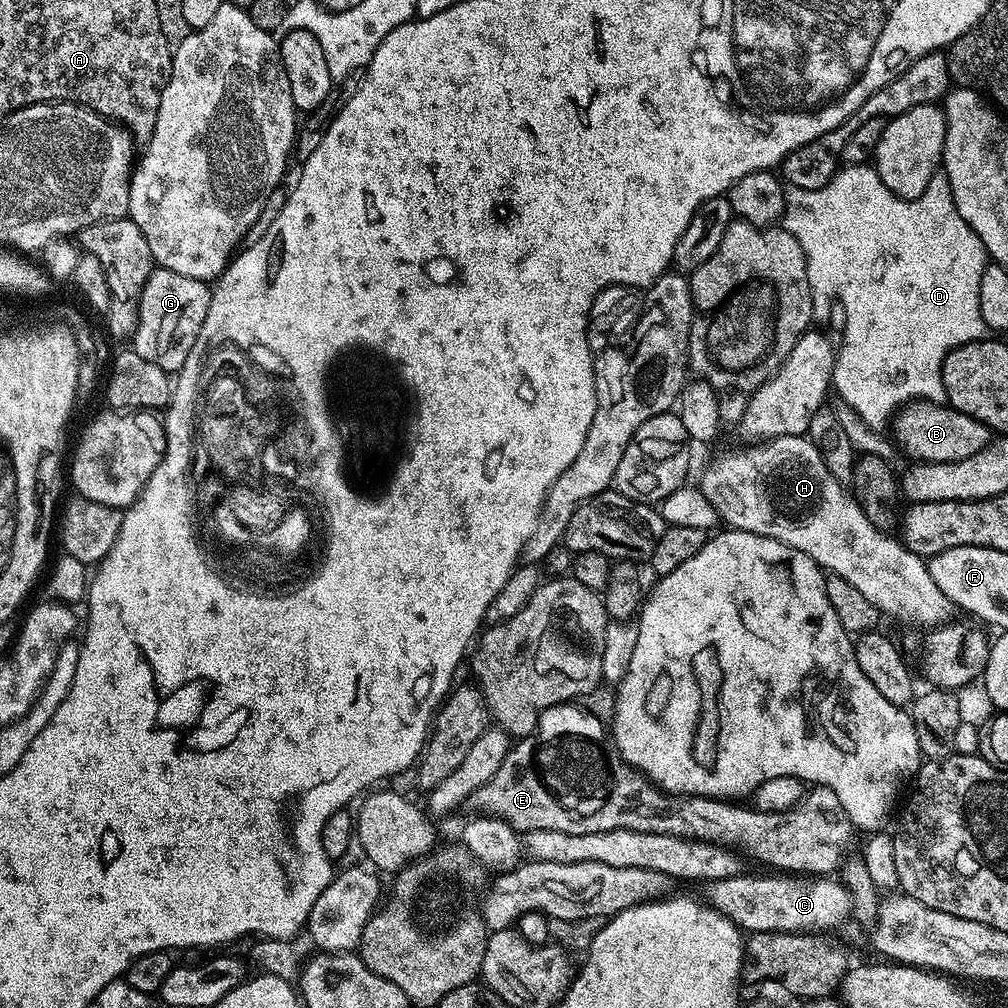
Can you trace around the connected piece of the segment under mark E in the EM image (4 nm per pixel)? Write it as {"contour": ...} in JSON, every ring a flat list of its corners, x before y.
{"contour":[[535,735,519,737,511,745,505,760,498,768,498,772,474,795,475,802,481,804,483,811,493,814,507,821,509,826,515,828,517,833,523,834,534,830,546,830,547,832,561,832,571,836,582,834,602,834,610,830,626,830,626,822,632,816,632,808,636,810,634,797,638,794,633,784,626,783,620,787,618,796,612,796,607,806,597,808,594,812,571,812,564,805,559,804,554,794,544,781,535,765,538,740]]}

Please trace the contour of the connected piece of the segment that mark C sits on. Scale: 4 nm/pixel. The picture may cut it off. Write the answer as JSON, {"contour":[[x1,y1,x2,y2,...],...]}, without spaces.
{"contour":[[737,874,726,878,725,880,711,881,710,888,712,888,711,901,718,907,725,915,732,917,737,925,745,933,748,934,771,934,773,932,795,932,797,934,824,934,829,930,827,928,836,928,845,919,846,921,852,914,852,895,839,879,829,878,828,876,813,876,809,878,804,874,768,874,772,876,744,876,745,874]]}

